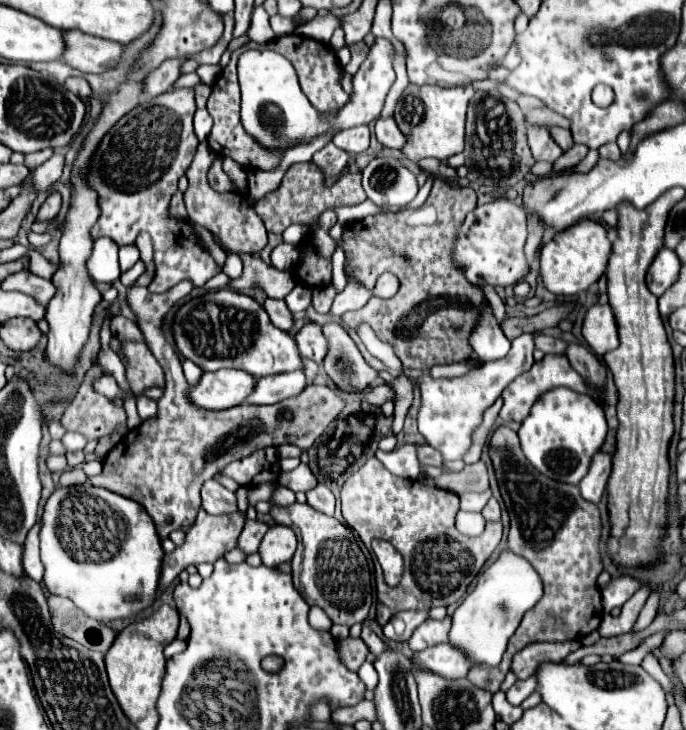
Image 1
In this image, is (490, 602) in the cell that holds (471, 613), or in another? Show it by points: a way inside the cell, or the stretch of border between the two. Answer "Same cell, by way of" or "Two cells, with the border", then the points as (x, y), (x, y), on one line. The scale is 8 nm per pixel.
Same cell, by way of (477, 604)

